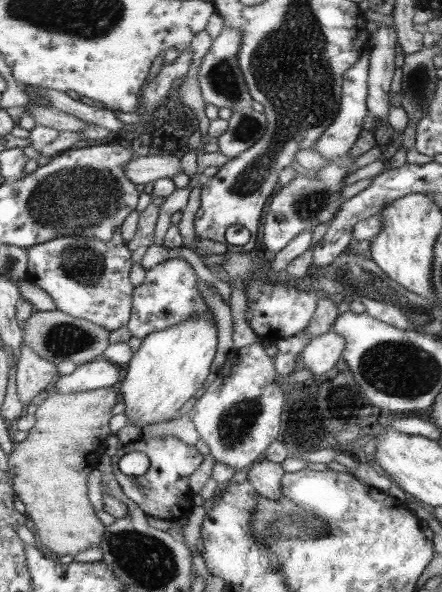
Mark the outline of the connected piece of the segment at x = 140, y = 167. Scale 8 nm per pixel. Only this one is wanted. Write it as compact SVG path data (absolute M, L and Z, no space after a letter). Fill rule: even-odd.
M153 153L134 157L127 166L127 178L134 184L154 183L160 178L172 178L184 172L180 159L174 155L154 155Z

